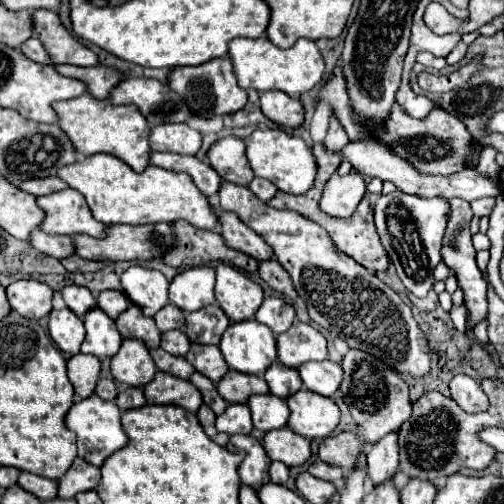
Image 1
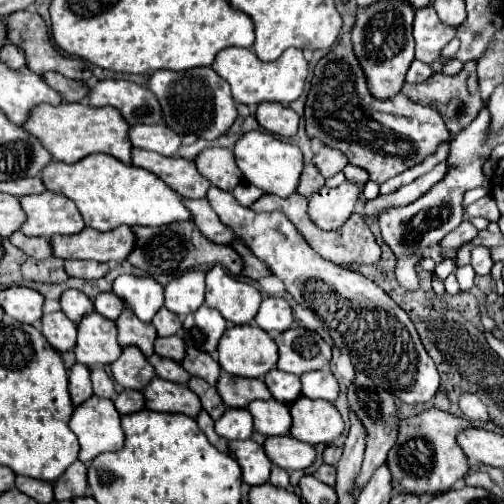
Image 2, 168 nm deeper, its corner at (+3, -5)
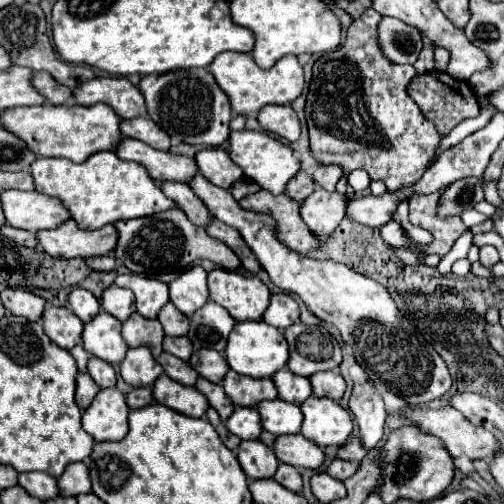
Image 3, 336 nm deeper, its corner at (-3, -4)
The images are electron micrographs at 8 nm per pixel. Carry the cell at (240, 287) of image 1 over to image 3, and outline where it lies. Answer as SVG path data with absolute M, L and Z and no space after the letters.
M214 268L208 274L210 300L228 310L236 322L262 320L270 304L270 290L258 276L242 276L224 268Z

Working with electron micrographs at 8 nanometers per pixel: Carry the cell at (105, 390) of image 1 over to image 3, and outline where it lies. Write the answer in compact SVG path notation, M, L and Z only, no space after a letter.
M92 356L90 362L88 362L88 372L90 372L90 376L94 378L94 382L100 388L116 386L116 372L114 372L114 368L108 362L102 362L102 360Z

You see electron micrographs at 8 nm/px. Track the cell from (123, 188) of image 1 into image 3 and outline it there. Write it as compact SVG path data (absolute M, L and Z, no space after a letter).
M96 152L82 164L74 164L66 158L38 158L30 170L36 180L36 190L46 196L58 196L84 230L98 230L118 220L144 218L176 208L174 200L162 192L144 166L124 162L114 152Z

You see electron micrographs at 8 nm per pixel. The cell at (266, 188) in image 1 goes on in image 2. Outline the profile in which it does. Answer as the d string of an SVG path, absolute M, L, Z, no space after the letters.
M242 183L242 185L238 185L238 187L232 189L232 195L234 195L234 199L236 199L240 205L250 207L250 205L254 203L254 199L260 199L262 191L256 191L256 187L250 185L250 183Z

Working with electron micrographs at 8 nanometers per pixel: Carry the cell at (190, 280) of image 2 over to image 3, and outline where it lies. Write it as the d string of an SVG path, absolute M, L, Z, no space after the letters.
M194 266L170 282L170 300L186 316L192 316L208 300L208 272Z

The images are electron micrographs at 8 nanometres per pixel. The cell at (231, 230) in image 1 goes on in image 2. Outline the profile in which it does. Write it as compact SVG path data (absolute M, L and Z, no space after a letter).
M182 197L182 203L190 211L190 215L192 215L194 223L198 225L198 229L210 241L216 241L218 245L230 245L230 241L236 239L236 235L226 225L222 225L222 221L212 211L212 207L206 203L206 199L184 199Z

